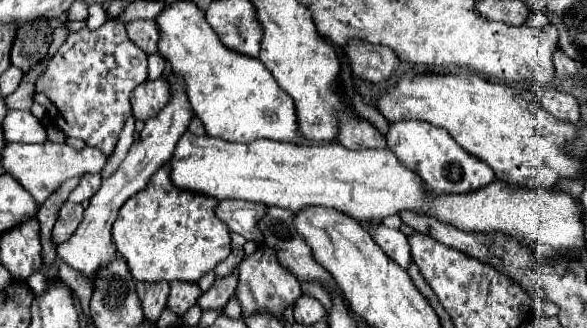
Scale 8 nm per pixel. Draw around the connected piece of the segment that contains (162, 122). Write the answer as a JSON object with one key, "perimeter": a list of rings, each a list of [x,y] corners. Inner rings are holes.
{"perimeter":[[[169,71],[167,73],[167,83],[169,83],[169,89],[171,89],[169,103],[163,107],[163,111],[157,117],[145,121],[145,127],[143,127],[139,139],[131,145],[125,161],[119,165],[119,169],[109,179],[105,179],[101,183],[99,191],[91,197],[89,207],[83,213],[85,217],[79,223],[79,227],[75,229],[75,233],[71,235],[71,239],[65,241],[65,243],[61,243],[61,245],[57,245],[57,257],[59,257],[59,261],[63,261],[71,269],[79,271],[91,283],[95,281],[97,271],[101,267],[105,267],[107,263],[111,263],[117,257],[115,247],[111,243],[111,227],[113,227],[113,223],[117,219],[117,213],[119,213],[121,205],[131,195],[139,193],[147,185],[149,177],[171,159],[177,141],[181,139],[181,135],[187,131],[187,127],[191,123],[193,109],[191,109],[191,103],[187,99],[185,81],[181,79],[181,75],[175,75],[175,71]]]}

